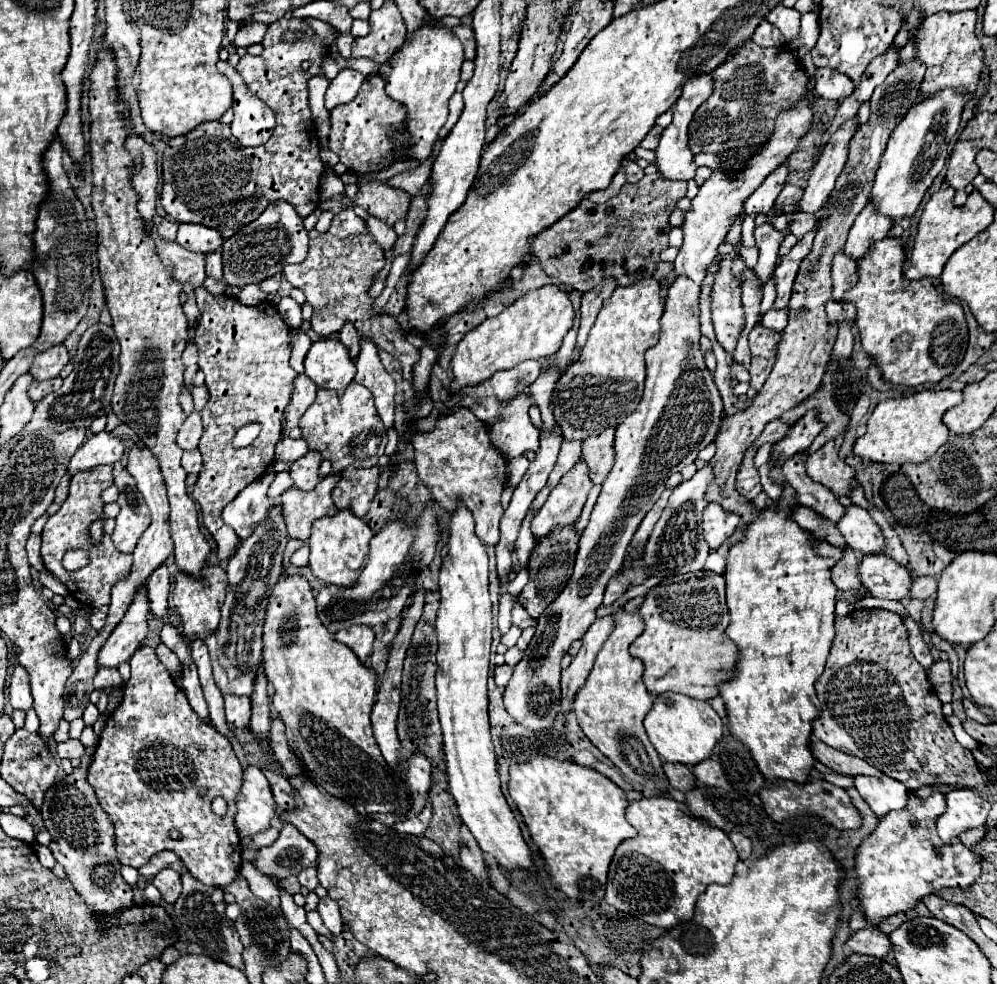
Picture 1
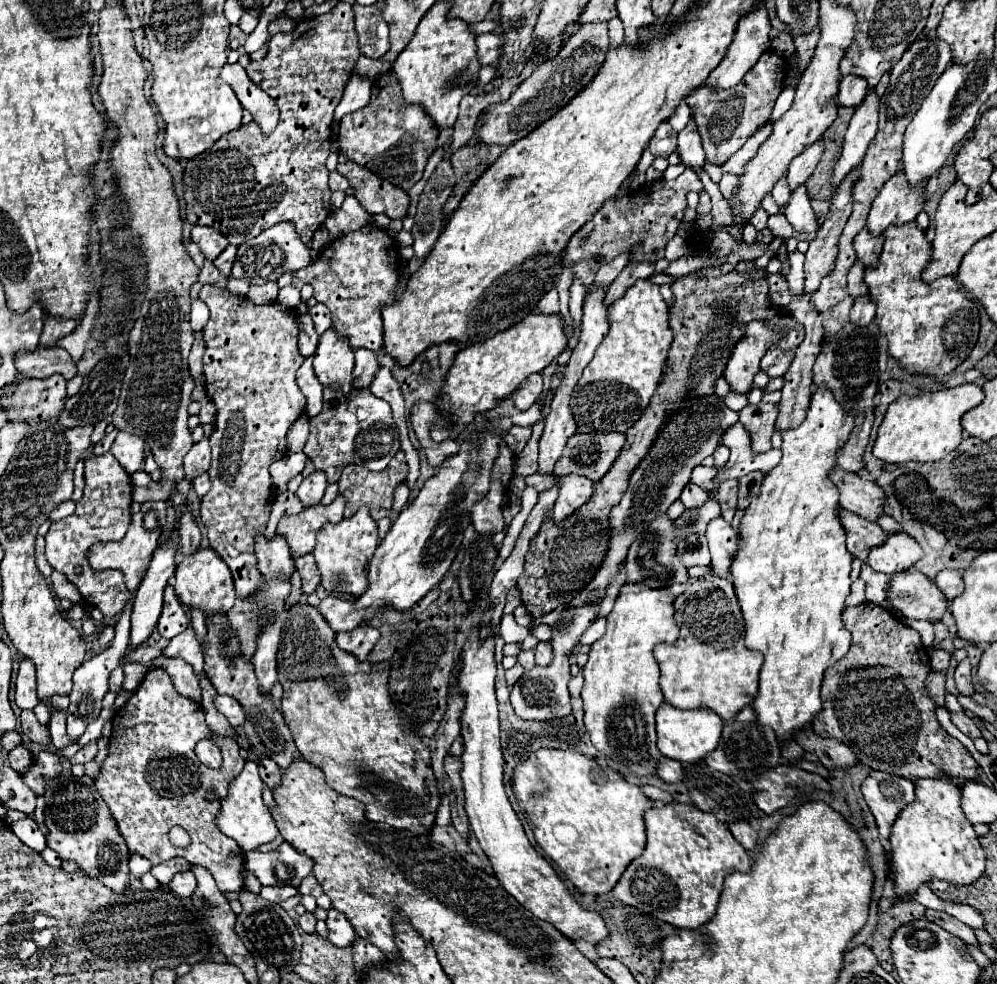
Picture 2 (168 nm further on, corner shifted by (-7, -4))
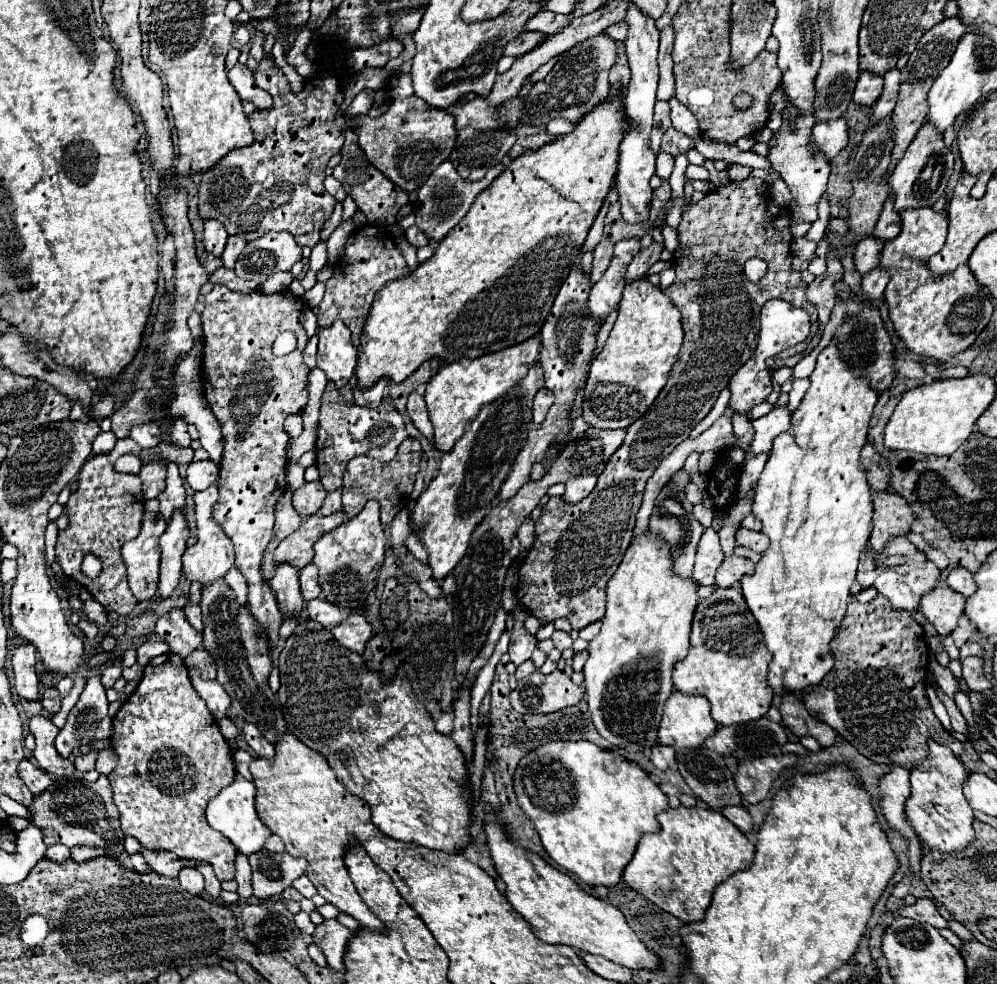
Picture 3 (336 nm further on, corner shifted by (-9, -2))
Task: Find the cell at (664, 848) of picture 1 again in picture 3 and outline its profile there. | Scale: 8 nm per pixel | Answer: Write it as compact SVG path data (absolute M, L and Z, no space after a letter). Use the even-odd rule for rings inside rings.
M678 806L656 814L656 818L660 832L640 838L634 860L624 868L622 880L634 892L682 922L702 920L712 902L714 888L740 868L752 864L754 844L726 816L710 808Z

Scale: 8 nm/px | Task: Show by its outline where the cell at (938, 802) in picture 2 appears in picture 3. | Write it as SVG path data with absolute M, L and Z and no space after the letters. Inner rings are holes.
M928 740L928 746L928 760L910 772L912 792L906 800L906 820L914 828L924 848L944 854L956 854L974 840L972 808L962 794L962 784L968 778L968 772L964 770L962 762L952 752L948 752L946 746L934 740Z

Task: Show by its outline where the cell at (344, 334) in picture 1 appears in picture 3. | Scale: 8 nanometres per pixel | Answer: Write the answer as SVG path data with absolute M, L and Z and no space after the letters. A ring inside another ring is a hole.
M380 378L374 386L370 388L360 388L358 384L354 384L354 400L360 406L368 406L368 408L376 408L382 402L384 396L384 388L386 388L386 380L388 378Z

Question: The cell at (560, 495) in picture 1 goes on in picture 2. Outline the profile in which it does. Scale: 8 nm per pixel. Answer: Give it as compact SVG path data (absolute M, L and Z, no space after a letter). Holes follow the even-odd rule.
M566 476L558 478L558 500L554 504L554 520L562 522L566 516L570 516L578 506L582 506L592 496L592 486L588 478L582 476Z

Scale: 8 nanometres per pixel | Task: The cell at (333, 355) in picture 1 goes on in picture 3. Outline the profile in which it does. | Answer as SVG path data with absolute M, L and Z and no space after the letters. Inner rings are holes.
M336 320L328 328L318 330L318 368L326 372L328 380L336 384L336 388L344 388L354 376L354 368L358 362L356 346L350 340L350 330L342 320Z

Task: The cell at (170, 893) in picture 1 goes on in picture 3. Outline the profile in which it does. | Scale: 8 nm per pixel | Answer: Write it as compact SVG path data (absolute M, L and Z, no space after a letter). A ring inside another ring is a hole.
M182 868L178 880L180 886L190 894L200 894L204 890L204 878L196 868Z

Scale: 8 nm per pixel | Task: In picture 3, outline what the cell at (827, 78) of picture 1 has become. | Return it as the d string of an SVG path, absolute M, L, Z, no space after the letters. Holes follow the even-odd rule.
M862 72L858 76L858 82L852 94L852 102L860 106L872 106L876 98L880 96L880 90L882 90L882 78L872 72Z

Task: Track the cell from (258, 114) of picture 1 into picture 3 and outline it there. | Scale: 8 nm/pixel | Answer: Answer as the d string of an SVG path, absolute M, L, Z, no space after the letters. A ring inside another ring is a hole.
M236 64L234 68L230 68L228 80L232 82L232 86L236 88L236 92L242 100L252 102L258 110L272 110L272 96L268 96L268 92L264 92L262 88L256 86L252 72L248 70L246 64Z

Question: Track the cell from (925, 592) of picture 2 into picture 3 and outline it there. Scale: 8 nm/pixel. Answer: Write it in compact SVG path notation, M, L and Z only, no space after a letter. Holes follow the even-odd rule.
M936 586L920 598L920 612L936 628L938 634L950 634L958 626L958 618L964 612L966 598L952 592L948 586Z

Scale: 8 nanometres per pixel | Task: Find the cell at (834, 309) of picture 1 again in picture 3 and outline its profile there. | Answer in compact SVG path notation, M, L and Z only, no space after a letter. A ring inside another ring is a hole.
M866 236L856 244L854 266L856 266L856 272L860 272L860 276L866 276L868 272L872 272L872 268L876 268L880 264L882 246L884 246L884 242L874 236Z

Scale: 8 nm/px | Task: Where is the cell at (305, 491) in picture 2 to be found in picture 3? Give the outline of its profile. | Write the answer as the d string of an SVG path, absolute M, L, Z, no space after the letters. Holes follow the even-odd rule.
M316 480L316 482L304 482L304 484L294 492L292 504L294 504L294 508L298 510L298 514L300 514L302 518L306 518L306 516L312 516L312 514L316 514L316 512L320 510L320 506L322 506L326 494L328 494L328 492L324 490L324 486L322 486L318 480Z

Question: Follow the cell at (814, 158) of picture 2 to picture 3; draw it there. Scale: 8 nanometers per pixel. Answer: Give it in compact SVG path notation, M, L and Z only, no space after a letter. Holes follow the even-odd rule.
M844 118L816 122L810 136L810 150L832 160L848 142L848 126Z

